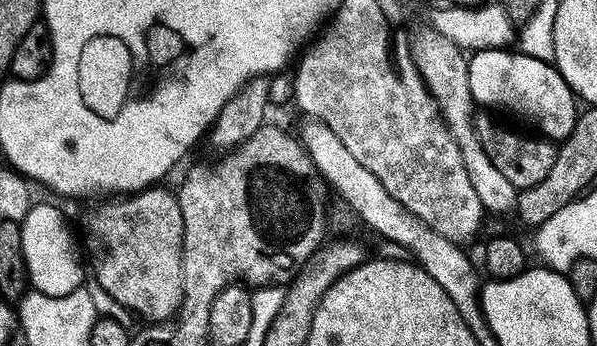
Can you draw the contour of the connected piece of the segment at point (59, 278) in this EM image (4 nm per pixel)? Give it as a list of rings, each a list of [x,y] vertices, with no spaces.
[[[37,201],[29,208],[28,213],[22,216],[20,224],[23,233],[24,263],[27,265],[30,286],[45,296],[51,297],[63,297],[80,290],[84,284],[82,281],[85,273],[64,215],[53,204]]]

